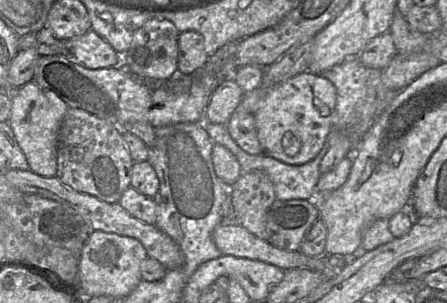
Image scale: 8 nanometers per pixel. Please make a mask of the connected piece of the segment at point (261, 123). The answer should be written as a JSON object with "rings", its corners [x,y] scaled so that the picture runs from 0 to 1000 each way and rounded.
{"rings":[[[689,234],[609,287],[566,376],[588,508],[653,548],[700,528],[743,429],[752,330],[745,274],[716,244]]]}

